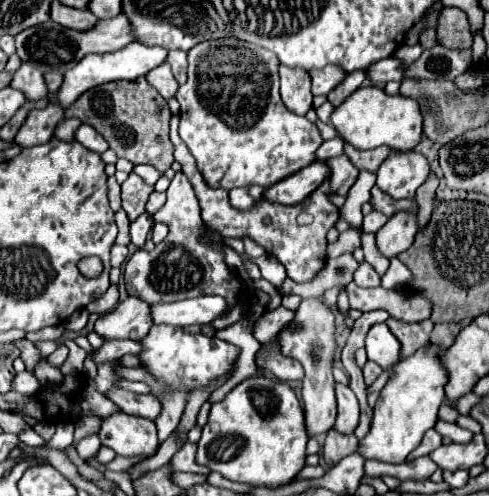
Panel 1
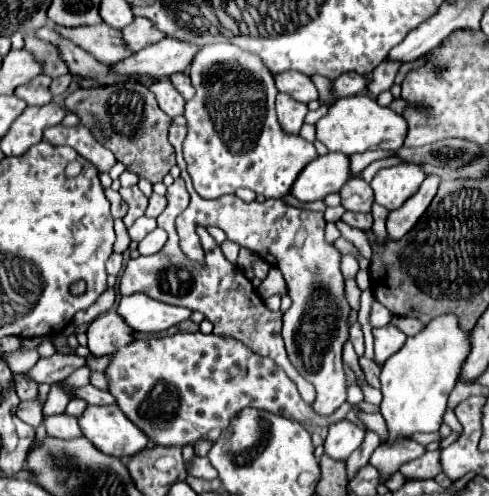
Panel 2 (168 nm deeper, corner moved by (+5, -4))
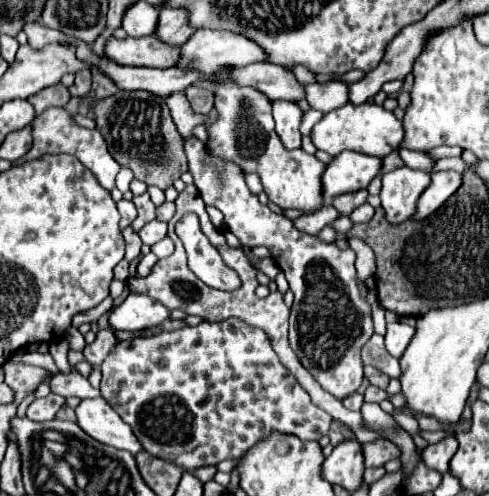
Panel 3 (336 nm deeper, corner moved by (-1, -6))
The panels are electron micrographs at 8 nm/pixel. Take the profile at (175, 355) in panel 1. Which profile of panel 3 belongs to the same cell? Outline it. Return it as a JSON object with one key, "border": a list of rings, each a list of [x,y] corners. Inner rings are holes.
{"border":[[[236,318],[122,340],[100,364],[100,370],[102,398],[106,398],[106,402],[118,410],[120,418],[130,424],[144,450],[184,470],[206,464],[214,466],[226,458],[240,458],[258,438],[264,438],[272,430],[294,434],[302,440],[320,440],[328,434],[332,424],[332,416],[318,410],[296,378],[278,362],[266,334]]]}

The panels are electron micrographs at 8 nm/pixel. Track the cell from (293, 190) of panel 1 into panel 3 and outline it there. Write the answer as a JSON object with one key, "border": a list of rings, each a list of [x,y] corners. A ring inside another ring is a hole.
{"border":[[[342,152],[332,158],[322,176],[324,200],[332,200],[340,194],[362,190],[378,174],[382,160],[358,152]]]}

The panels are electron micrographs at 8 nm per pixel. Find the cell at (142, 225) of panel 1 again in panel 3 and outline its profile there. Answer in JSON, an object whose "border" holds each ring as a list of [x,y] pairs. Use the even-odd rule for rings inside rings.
{"border":[[[152,220],[152,222],[148,222],[148,224],[138,232],[138,236],[142,238],[144,244],[152,246],[154,242],[158,242],[158,240],[162,240],[162,238],[166,236],[166,222]]]}

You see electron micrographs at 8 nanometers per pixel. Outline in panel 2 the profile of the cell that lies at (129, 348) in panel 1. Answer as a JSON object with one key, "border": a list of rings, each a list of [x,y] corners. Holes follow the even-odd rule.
{"border":[[[54,354],[50,358],[40,358],[34,368],[30,368],[26,372],[26,376],[38,384],[46,382],[46,384],[54,384],[56,380],[64,380],[66,376],[70,376],[76,368],[84,366],[86,360],[72,354],[72,356],[62,356],[62,354]]]}

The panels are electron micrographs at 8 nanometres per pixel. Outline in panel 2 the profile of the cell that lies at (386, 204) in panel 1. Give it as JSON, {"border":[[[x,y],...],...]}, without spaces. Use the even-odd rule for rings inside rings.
{"border":[[[352,178],[350,182],[344,184],[344,188],[340,190],[340,198],[342,198],[342,206],[352,212],[370,212],[374,202],[370,184],[358,178]]]}

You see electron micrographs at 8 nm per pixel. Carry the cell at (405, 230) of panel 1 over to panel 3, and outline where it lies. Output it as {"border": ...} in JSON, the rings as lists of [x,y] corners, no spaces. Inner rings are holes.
{"border":[[[448,170],[448,172],[432,174],[432,182],[422,192],[412,220],[424,220],[426,216],[430,216],[450,194],[454,194],[458,190],[460,184],[462,184],[462,176],[458,172]]]}

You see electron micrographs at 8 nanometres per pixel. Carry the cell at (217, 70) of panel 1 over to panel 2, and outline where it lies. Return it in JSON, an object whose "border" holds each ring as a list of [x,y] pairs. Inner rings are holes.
{"border":[[[212,44],[204,46],[196,54],[190,68],[190,78],[192,86],[196,88],[196,96],[186,102],[184,110],[184,118],[188,120],[184,160],[196,192],[202,198],[220,198],[224,194],[234,194],[238,188],[250,188],[264,198],[286,198],[300,172],[318,158],[318,152],[314,144],[306,142],[304,138],[282,132],[274,110],[278,90],[264,62],[234,44]]]}

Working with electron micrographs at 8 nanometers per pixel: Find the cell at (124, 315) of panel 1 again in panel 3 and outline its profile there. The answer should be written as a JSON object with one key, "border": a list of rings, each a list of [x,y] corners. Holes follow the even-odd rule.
{"border":[[[114,328],[98,330],[96,340],[84,348],[86,362],[90,362],[92,366],[100,366],[102,360],[114,350],[116,344],[118,344],[118,338],[116,338],[116,334],[114,334]]]}

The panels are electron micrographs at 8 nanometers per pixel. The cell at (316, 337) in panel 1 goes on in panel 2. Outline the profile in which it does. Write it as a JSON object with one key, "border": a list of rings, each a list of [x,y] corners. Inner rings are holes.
{"border":[[[170,126],[170,144],[176,148],[178,166],[182,168],[182,178],[190,192],[188,208],[176,218],[176,232],[180,236],[180,248],[198,264],[204,264],[204,250],[196,238],[196,226],[218,226],[226,232],[228,240],[250,248],[268,264],[280,268],[286,280],[288,296],[292,298],[292,308],[284,312],[282,338],[286,342],[286,352],[294,368],[314,384],[316,400],[312,408],[328,416],[338,406],[346,402],[346,374],[342,364],[342,348],[348,336],[348,316],[350,304],[344,296],[344,278],[340,272],[342,254],[324,240],[324,216],[322,212],[298,210],[286,206],[282,200],[250,202],[244,204],[236,196],[222,196],[218,200],[204,200],[192,188],[192,180],[186,172],[186,162],[182,158],[182,142],[186,138],[186,126]]]}

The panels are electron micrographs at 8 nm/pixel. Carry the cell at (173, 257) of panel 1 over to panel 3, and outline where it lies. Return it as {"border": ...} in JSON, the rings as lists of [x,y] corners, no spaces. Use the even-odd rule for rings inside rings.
{"border":[[[194,184],[186,186],[184,192],[180,192],[180,196],[176,198],[176,214],[174,214],[174,218],[168,222],[168,236],[174,240],[174,246],[176,246],[174,254],[168,256],[168,258],[158,260],[158,262],[154,264],[152,272],[150,272],[146,278],[130,278],[130,280],[128,280],[128,288],[130,288],[132,294],[146,294],[146,296],[150,296],[150,298],[162,302],[162,304],[164,304],[166,308],[170,308],[170,310],[178,308],[178,310],[184,310],[186,314],[196,314],[196,316],[204,318],[206,322],[222,322],[222,320],[228,320],[228,318],[238,318],[238,320],[242,320],[242,322],[246,322],[246,324],[250,324],[250,326],[262,328],[262,330],[266,332],[266,336],[270,338],[272,348],[274,348],[274,352],[278,354],[280,362],[296,376],[296,380],[300,382],[300,386],[310,394],[312,402],[314,402],[318,408],[326,410],[334,420],[342,420],[342,422],[354,432],[354,436],[356,436],[362,444],[366,444],[366,442],[376,442],[376,440],[380,440],[380,438],[382,438],[382,440],[386,438],[386,436],[380,434],[380,432],[366,428],[366,422],[364,422],[364,418],[362,418],[360,412],[352,412],[352,410],[344,408],[342,402],[338,402],[336,398],[332,398],[332,394],[328,394],[326,390],[322,390],[322,386],[314,380],[314,376],[312,376],[304,366],[300,366],[296,354],[292,352],[292,348],[290,348],[290,344],[288,344],[288,316],[290,316],[290,310],[286,308],[282,294],[268,294],[266,298],[258,298],[258,296],[254,294],[254,290],[256,290],[256,286],[258,286],[256,270],[250,266],[250,262],[248,262],[244,250],[232,250],[232,248],[226,244],[224,234],[214,228],[214,224],[210,222],[210,216],[208,216],[208,212],[206,212],[204,202],[202,202],[202,198],[200,198],[200,194],[198,194],[198,190],[196,190]],[[186,212],[196,212],[196,214],[198,214],[201,230],[210,238],[210,244],[220,252],[220,256],[224,258],[224,264],[230,266],[232,270],[236,270],[236,274],[238,274],[240,280],[242,280],[242,286],[240,286],[238,290],[234,290],[234,292],[214,290],[214,288],[206,286],[200,278],[196,278],[194,272],[190,272],[188,264],[186,264],[184,246],[182,246],[180,238],[174,234],[174,224],[176,224],[176,222],[182,218],[182,214],[186,214]]]}

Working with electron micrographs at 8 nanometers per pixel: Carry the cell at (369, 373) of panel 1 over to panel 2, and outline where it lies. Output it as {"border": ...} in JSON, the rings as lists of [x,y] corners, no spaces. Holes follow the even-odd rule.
{"border":[[[360,358],[360,366],[362,366],[364,374],[366,374],[368,384],[374,386],[374,388],[380,388],[380,366],[376,362],[368,360],[368,358]]]}

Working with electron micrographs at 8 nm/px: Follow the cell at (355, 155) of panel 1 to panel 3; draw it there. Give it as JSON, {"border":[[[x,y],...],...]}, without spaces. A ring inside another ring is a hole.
{"border":[[[438,146],[438,148],[428,150],[428,156],[434,158],[434,160],[450,158],[450,156],[460,156],[460,154],[462,154],[462,148],[458,148],[458,146]]]}

